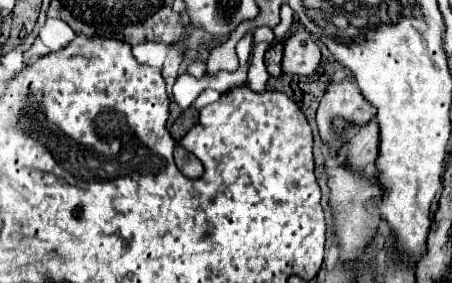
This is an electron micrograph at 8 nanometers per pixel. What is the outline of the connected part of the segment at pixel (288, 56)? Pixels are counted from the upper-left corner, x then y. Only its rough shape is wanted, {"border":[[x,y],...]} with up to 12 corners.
{"border":[[309,31],[291,35],[283,73],[311,75],[321,51]]}

